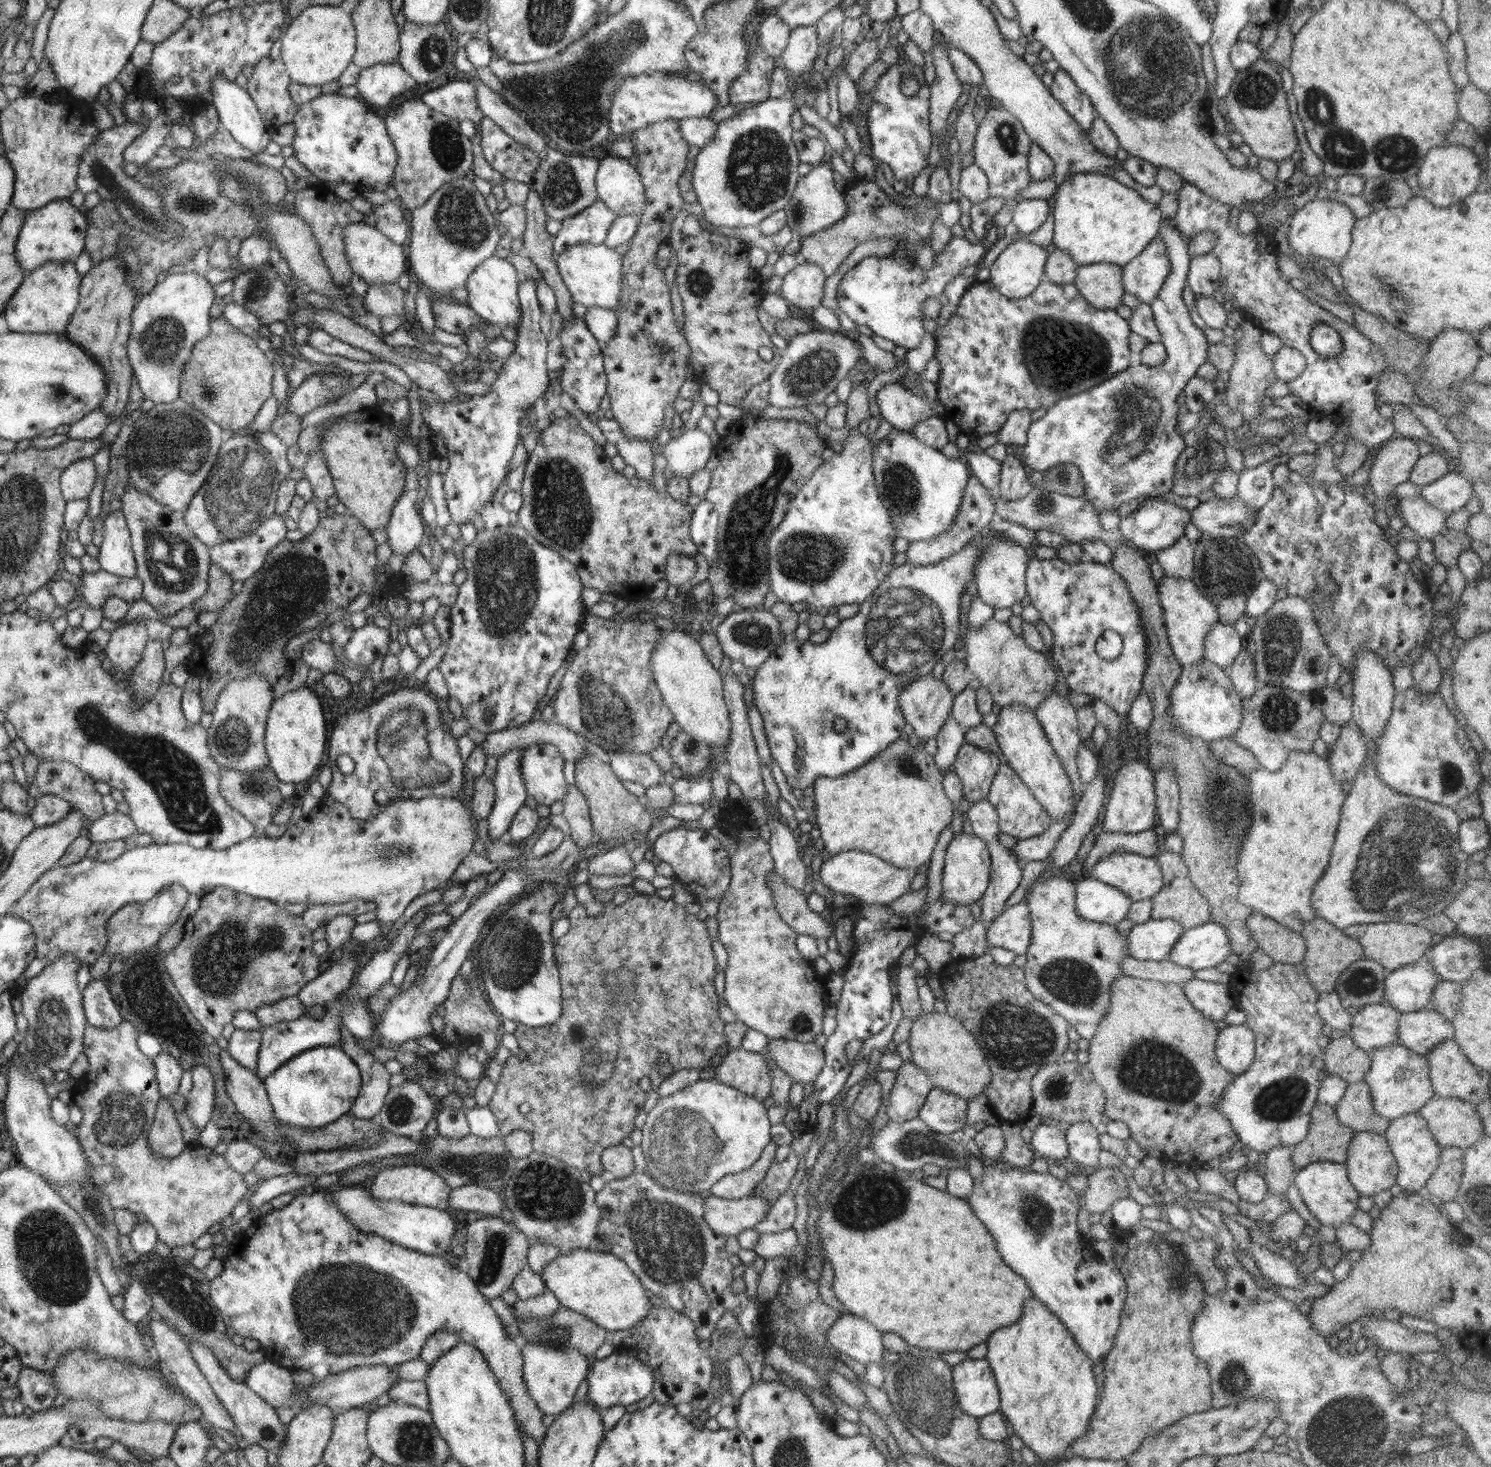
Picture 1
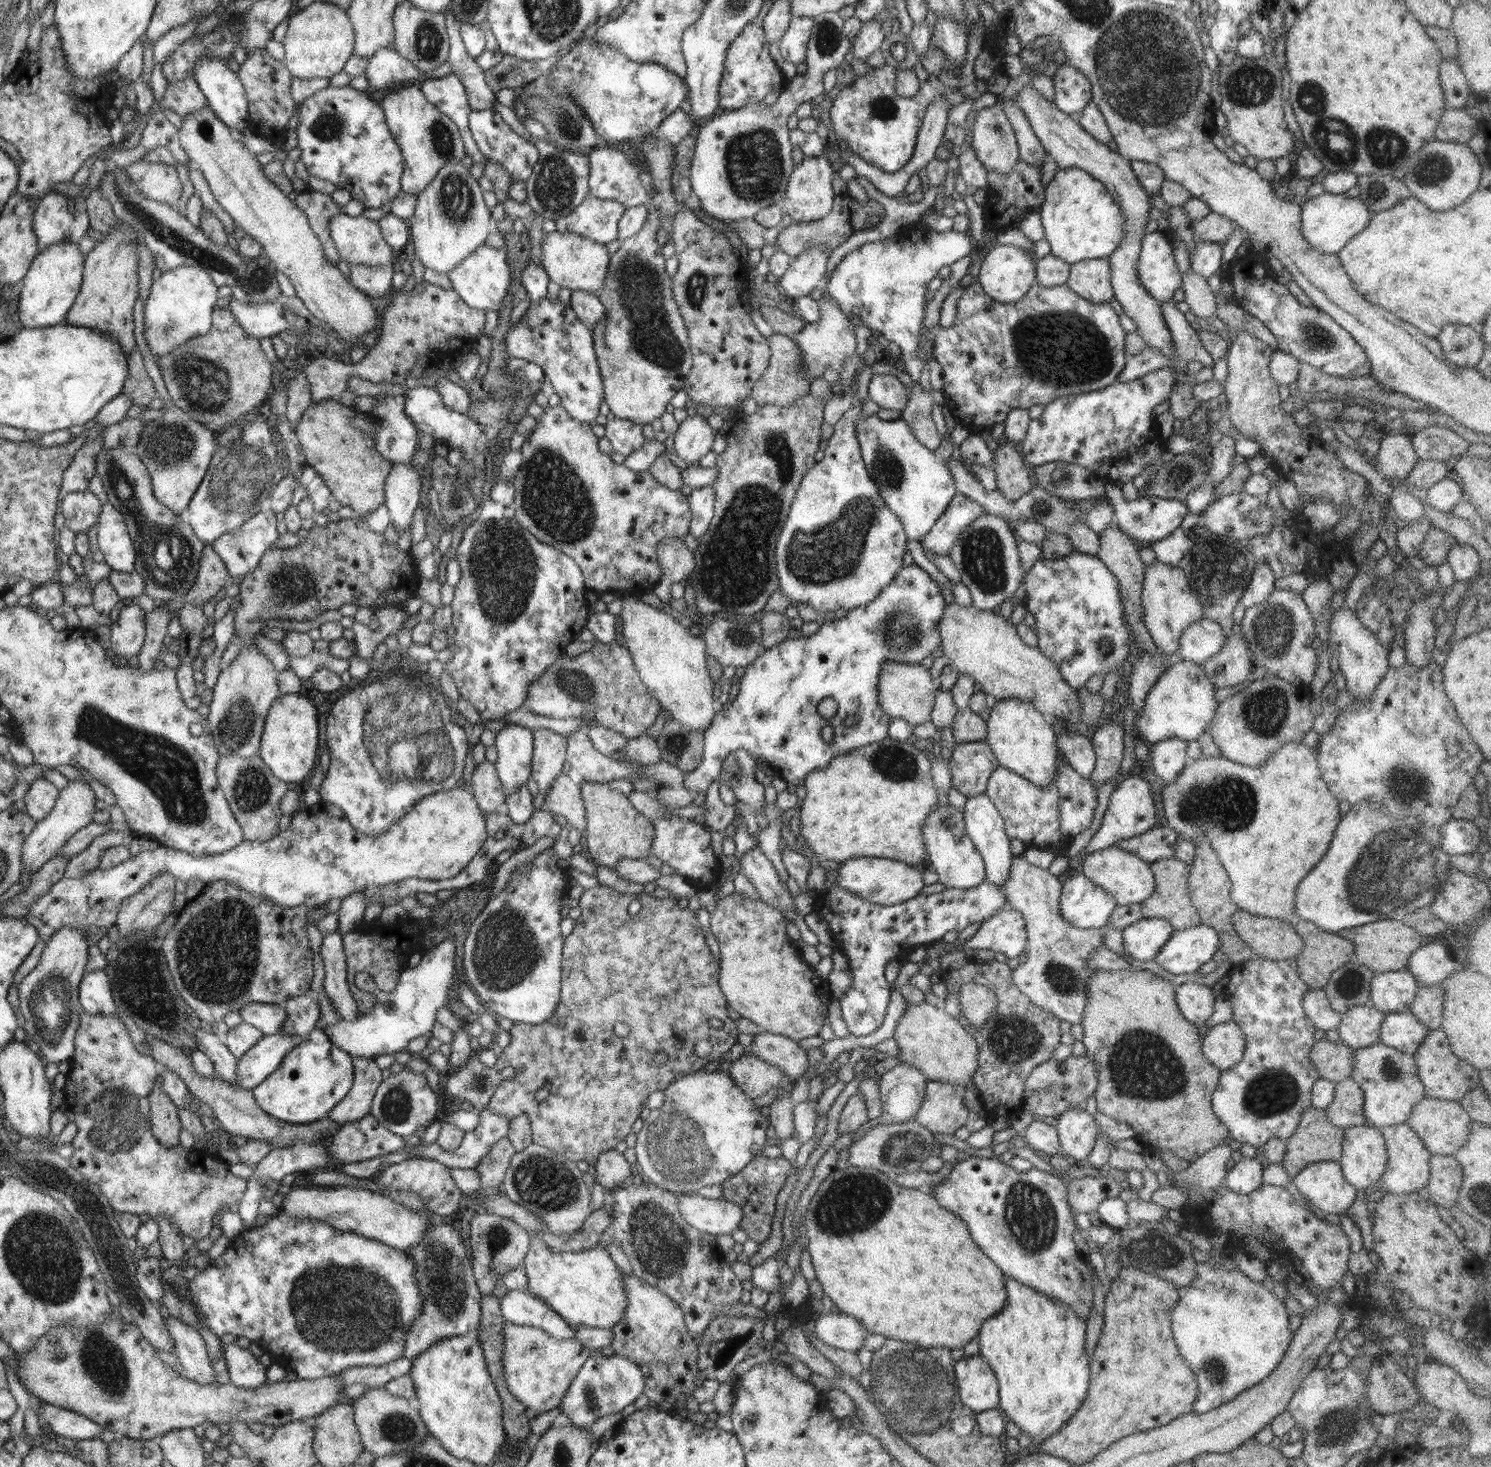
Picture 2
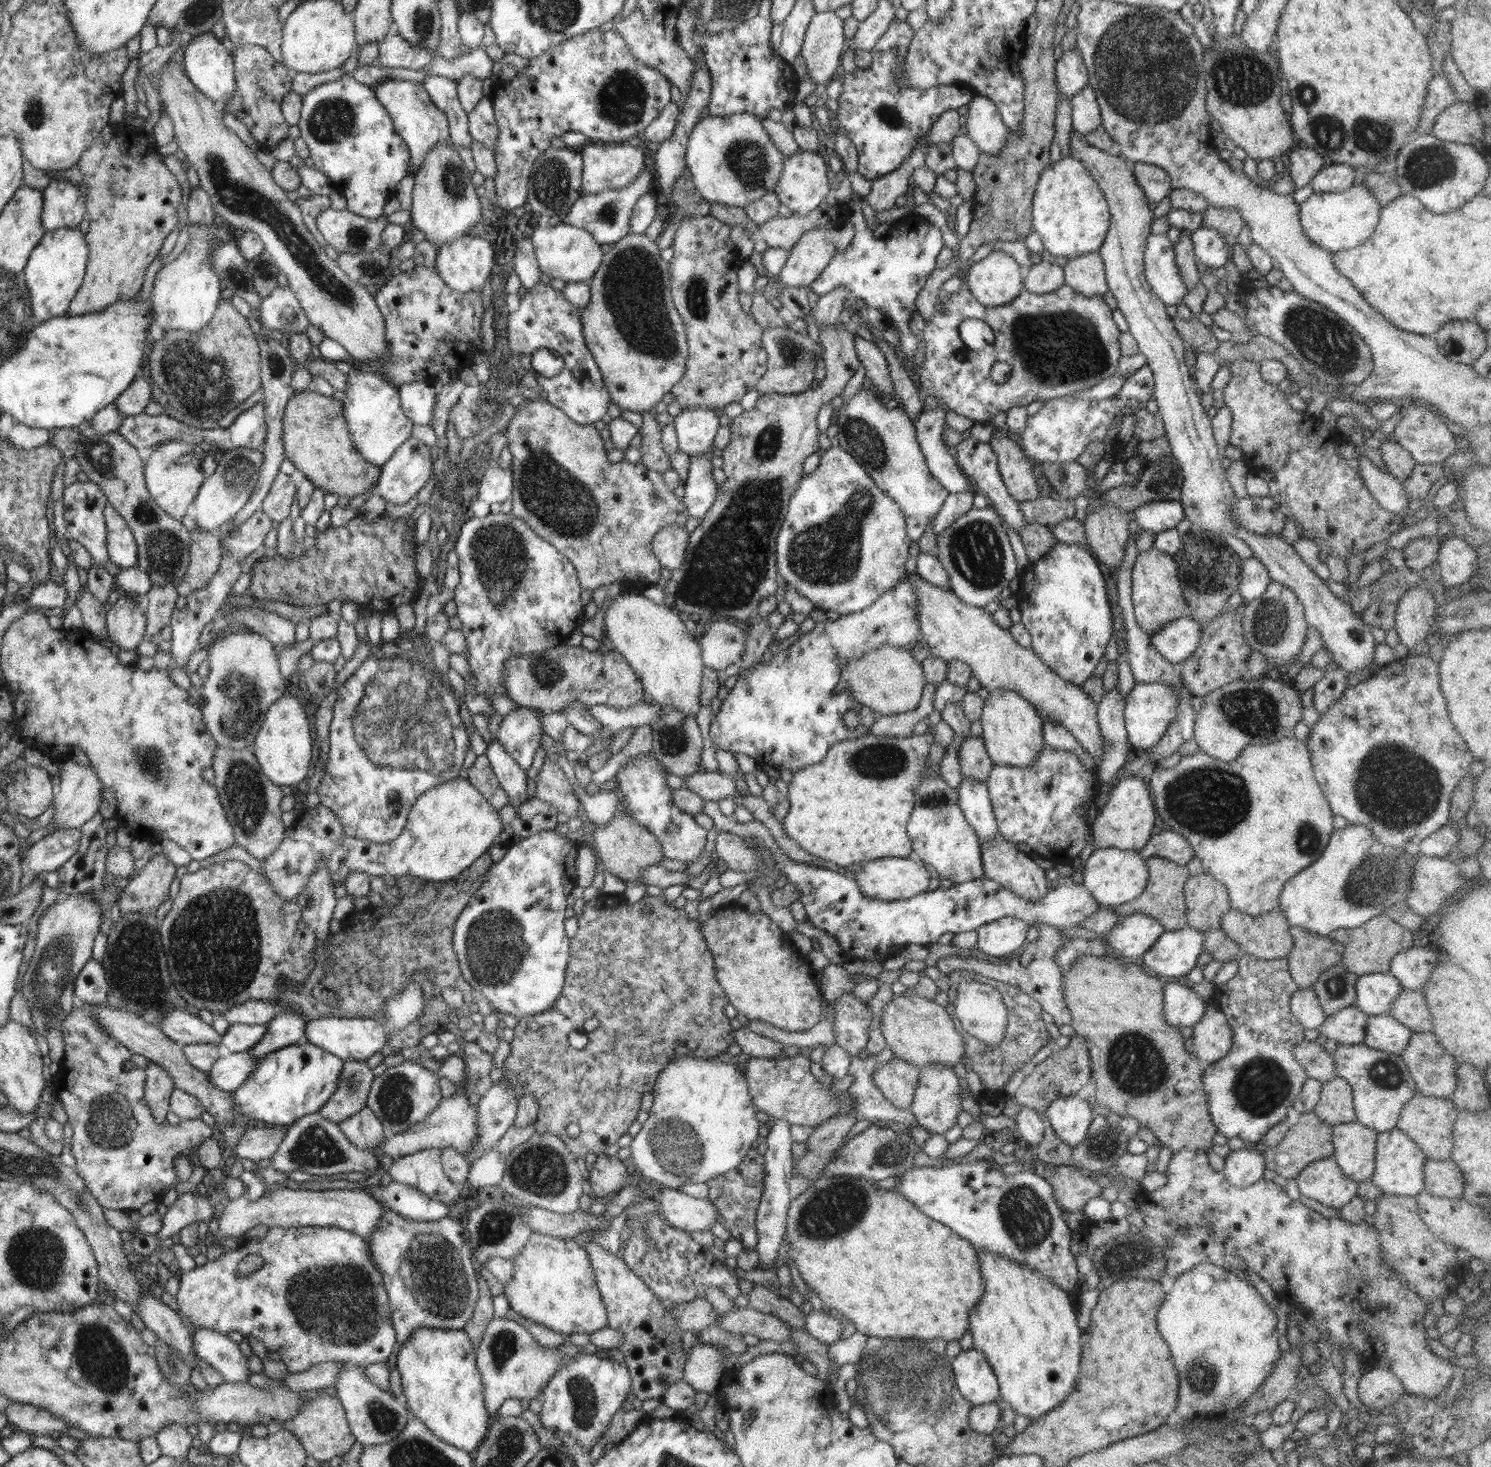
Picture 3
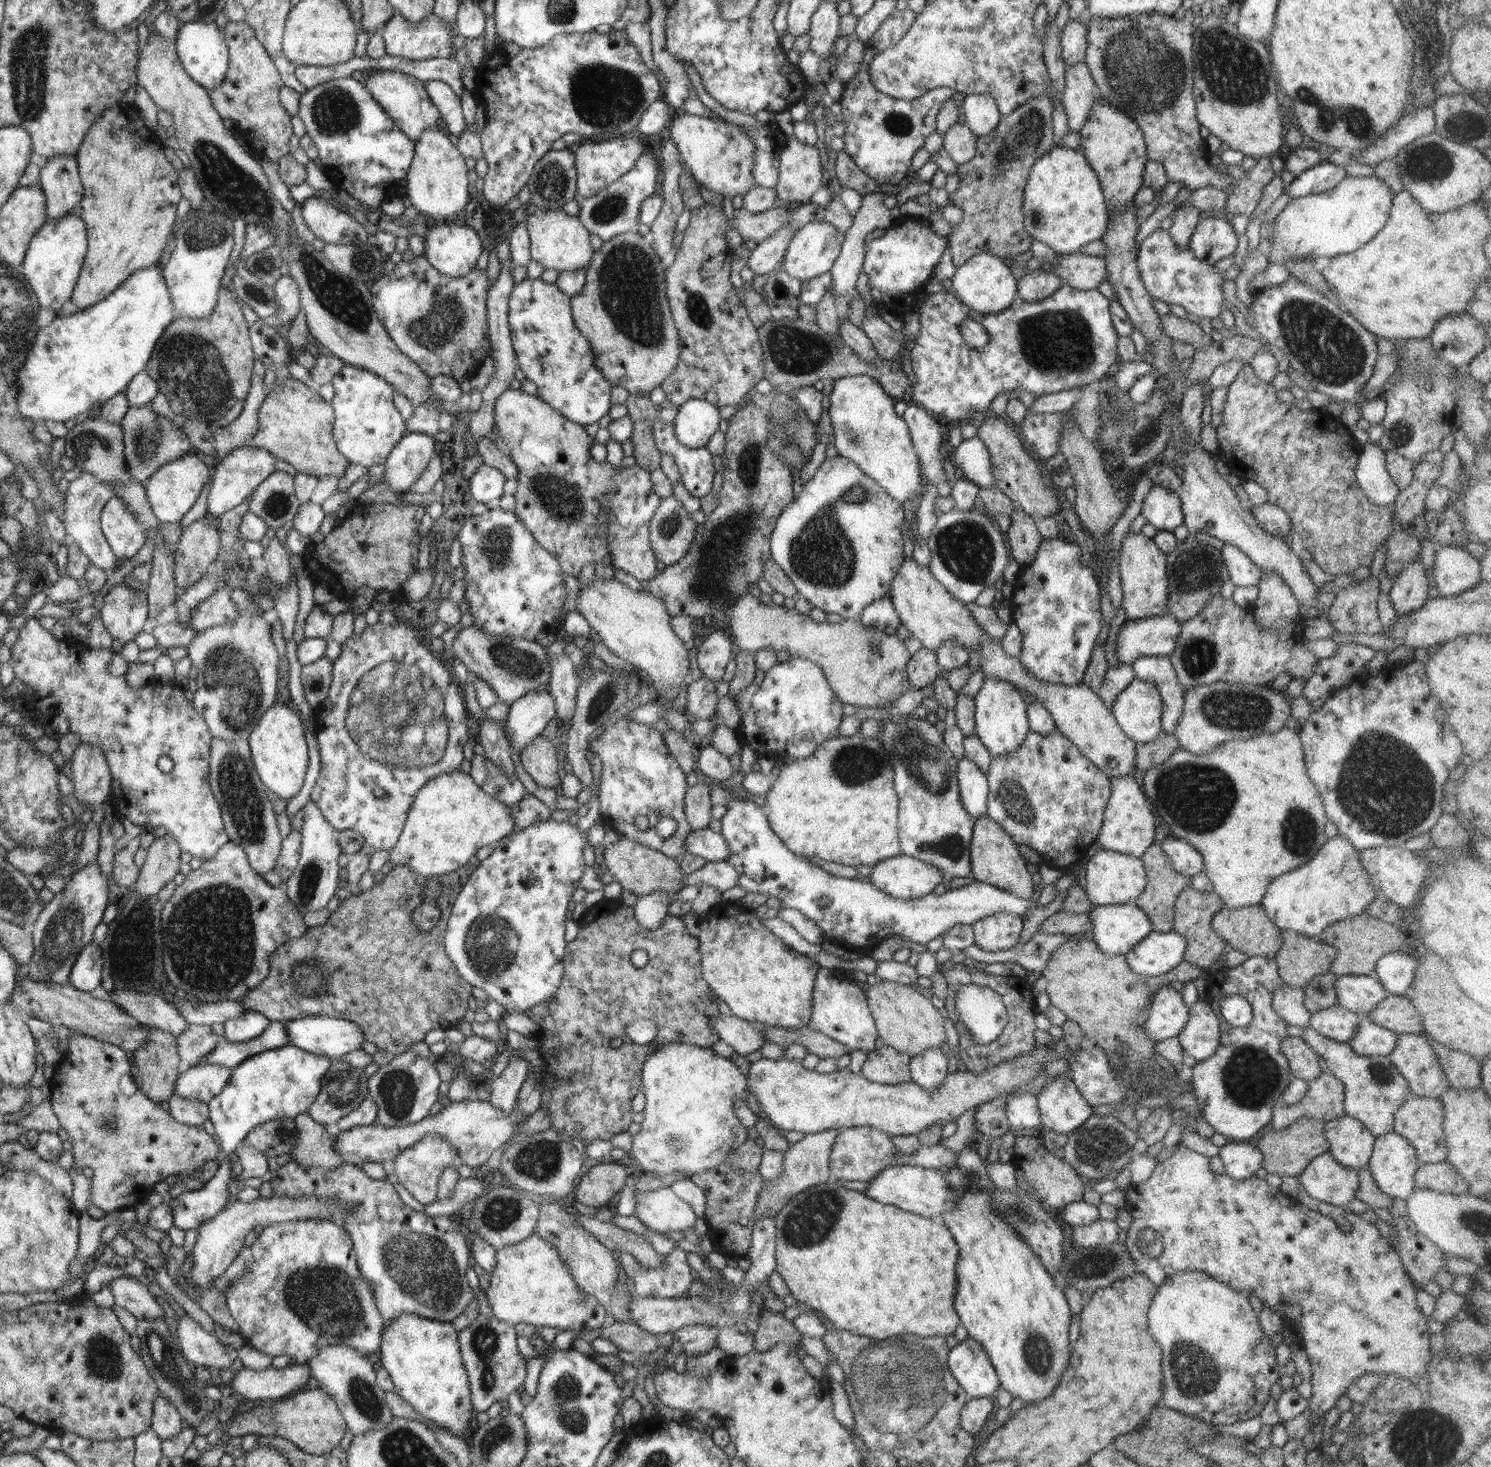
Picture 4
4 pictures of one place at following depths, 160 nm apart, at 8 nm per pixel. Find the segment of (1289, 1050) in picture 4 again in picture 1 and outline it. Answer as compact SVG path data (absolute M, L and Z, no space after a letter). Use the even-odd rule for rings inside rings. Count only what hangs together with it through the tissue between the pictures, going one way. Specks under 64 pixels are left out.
M1350 1034L1343 1038L1336 1038L1336 1040L1331 1040L1330 1044L1326 1046L1323 1055L1327 1074L1331 1076L1338 1076L1348 1083L1362 1081L1364 1078L1364 1073L1369 1069L1369 1066L1372 1062L1372 1053L1360 1049L1358 1045L1356 1045L1356 1042L1352 1041L1352 1036L1350 1036Z

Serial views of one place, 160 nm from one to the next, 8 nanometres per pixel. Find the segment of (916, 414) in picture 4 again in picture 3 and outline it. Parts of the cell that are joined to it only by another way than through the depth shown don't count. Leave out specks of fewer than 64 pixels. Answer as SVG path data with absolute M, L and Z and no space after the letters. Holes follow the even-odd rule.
M940 400L937 408L920 412L916 422L913 422L916 439L928 470L949 493L975 491L972 481L963 473L942 441L947 411L945 402Z

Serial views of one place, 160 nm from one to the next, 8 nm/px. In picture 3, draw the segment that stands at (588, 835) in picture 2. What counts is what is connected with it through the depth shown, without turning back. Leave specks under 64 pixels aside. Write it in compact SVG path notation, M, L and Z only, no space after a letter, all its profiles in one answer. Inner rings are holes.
M614 812L608 825L594 825L592 833L592 850L598 857L600 869L610 872L624 882L632 884L641 877L643 869L658 865L664 858L656 837L644 827L638 825L628 813Z

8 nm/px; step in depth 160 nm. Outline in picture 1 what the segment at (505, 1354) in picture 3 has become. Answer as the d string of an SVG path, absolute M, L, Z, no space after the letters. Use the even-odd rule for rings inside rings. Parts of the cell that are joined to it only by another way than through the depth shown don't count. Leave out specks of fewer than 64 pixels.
M521 1342L524 1383L543 1414L563 1413L571 1404L582 1381L588 1374L587 1356L575 1348L548 1350L540 1343Z

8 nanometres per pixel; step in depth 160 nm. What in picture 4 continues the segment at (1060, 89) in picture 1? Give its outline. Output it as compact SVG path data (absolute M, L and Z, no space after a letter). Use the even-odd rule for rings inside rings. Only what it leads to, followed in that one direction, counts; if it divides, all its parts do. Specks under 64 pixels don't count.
M1086 18L1069 19L1061 32L1061 53L1066 65L1084 63L1087 51Z

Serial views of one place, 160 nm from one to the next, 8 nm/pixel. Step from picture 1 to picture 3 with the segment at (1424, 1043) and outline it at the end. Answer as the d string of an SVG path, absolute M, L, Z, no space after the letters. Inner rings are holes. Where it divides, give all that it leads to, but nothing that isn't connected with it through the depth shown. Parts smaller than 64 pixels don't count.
M1389 1014L1369 1015L1363 1044L1374 1050L1400 1055L1408 1045L1412 1033L1407 1026L1400 1024Z

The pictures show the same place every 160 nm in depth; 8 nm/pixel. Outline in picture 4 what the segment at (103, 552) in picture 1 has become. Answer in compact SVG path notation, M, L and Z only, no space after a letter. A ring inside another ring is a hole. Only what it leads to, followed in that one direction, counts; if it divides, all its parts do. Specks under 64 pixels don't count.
M114 495L104 505L100 516L102 532L120 561L136 556L147 536L125 502Z

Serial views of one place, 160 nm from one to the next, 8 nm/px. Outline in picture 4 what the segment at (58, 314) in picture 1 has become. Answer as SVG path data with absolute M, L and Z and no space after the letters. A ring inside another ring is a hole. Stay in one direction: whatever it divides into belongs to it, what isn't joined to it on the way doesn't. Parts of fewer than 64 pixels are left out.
M70 213L59 219L47 220L29 242L26 256L19 273L28 282L28 291L34 294L35 307L50 308L60 312L62 306L70 307L70 300L78 282L87 253L85 222Z

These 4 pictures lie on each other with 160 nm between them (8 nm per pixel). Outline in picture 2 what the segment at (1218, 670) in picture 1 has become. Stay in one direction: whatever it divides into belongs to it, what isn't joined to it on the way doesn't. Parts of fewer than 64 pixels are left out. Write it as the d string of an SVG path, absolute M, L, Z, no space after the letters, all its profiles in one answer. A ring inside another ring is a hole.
M1187 660L1172 661L1156 684L1148 691L1139 719L1135 721L1135 733L1149 746L1164 739L1182 739L1187 742L1197 740L1204 732L1209 732L1211 722L1215 717L1215 710L1219 702L1214 699L1217 686L1206 676L1202 665Z

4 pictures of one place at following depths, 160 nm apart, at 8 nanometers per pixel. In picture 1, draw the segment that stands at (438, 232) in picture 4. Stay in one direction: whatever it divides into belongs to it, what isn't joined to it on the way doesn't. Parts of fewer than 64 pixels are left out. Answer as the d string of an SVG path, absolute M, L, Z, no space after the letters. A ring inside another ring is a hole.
M494 255L485 258L470 274L466 282L468 302L466 304L479 317L490 324L490 327L504 329L512 327L520 328L522 322L522 308L519 300L519 284L516 279L516 269L506 261Z

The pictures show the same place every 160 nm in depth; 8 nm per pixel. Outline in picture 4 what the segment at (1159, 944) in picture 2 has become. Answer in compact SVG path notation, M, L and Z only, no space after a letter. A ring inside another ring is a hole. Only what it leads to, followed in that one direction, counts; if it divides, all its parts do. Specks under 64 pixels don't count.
M1133 903L1094 905L1087 915L1091 922L1092 940L1102 952L1112 955L1125 955L1153 931L1147 914Z

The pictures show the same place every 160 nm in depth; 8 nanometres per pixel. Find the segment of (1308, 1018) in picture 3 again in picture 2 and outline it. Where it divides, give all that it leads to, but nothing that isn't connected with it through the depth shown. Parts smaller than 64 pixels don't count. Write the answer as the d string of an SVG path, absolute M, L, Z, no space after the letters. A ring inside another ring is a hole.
M1322 989L1309 990L1303 998L1302 1008L1318 1030L1335 1030L1341 1021L1341 1013L1330 1005Z

